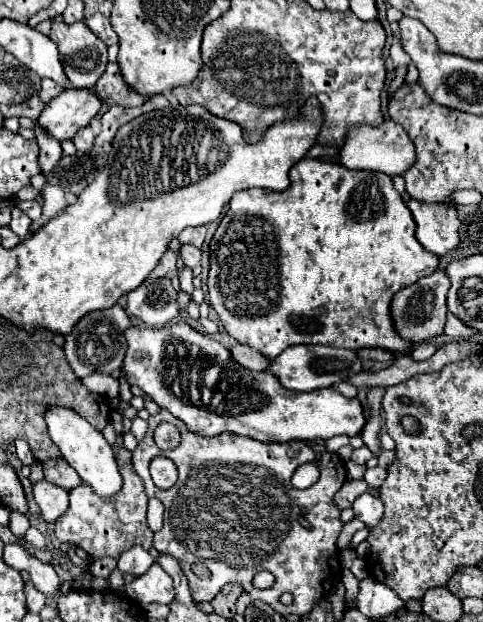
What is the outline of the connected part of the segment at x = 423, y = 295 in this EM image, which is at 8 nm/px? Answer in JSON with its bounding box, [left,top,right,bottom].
[392,269,450,343]

